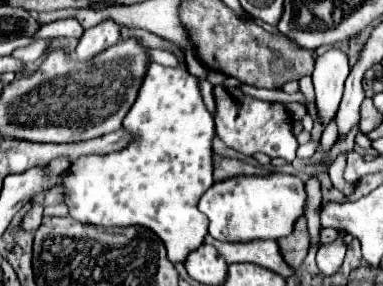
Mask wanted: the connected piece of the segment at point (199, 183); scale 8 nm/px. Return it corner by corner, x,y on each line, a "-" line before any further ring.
149,62
137,102
131,106
129,114
123,118
123,128
133,134
133,140
125,150
105,154
105,156
83,156
79,158
71,174
63,180
67,188
69,216
79,222
99,224
99,226
145,226
153,230
167,248
167,258
177,264
203,244
207,234
207,218
197,210
197,200
215,182
213,180
213,138
215,120
203,104
199,78
189,74
187,68
167,68
157,62

